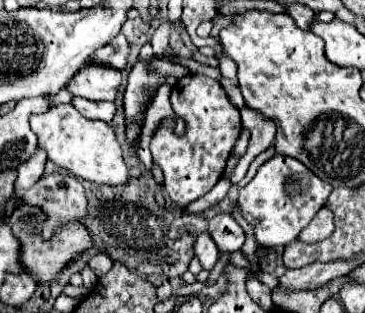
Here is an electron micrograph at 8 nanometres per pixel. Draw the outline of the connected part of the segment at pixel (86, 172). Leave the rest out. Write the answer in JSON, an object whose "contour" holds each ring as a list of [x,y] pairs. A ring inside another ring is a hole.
{"contour":[[[58,104],[42,114],[30,116],[32,132],[38,136],[38,146],[46,152],[48,160],[56,166],[68,170],[70,174],[96,182],[96,184],[124,184],[128,180],[128,170],[122,158],[120,144],[114,138],[110,124],[100,120],[88,120],[70,104]]]}

